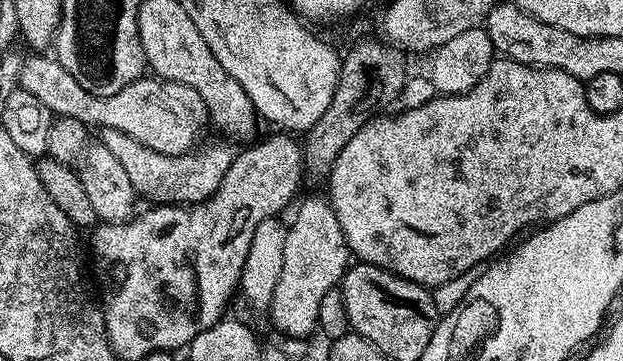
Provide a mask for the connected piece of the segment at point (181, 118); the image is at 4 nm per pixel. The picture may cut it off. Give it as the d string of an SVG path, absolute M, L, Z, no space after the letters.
M30 53L23 58L18 86L21 90L32 93L38 100L44 101L50 114L55 117L67 115L76 117L76 121L86 124L90 129L102 127L106 131L119 131L161 155L185 155L193 152L199 146L198 138L201 137L202 130L208 127L206 106L204 101L200 101L200 93L196 93L196 89L188 85L180 85L167 79L143 77L132 81L132 85L124 85L120 93L93 95L88 93L88 89L84 89L84 85L80 85L80 81L76 81L76 77L72 77L72 73L68 73L68 69L59 65L57 58L46 53Z

